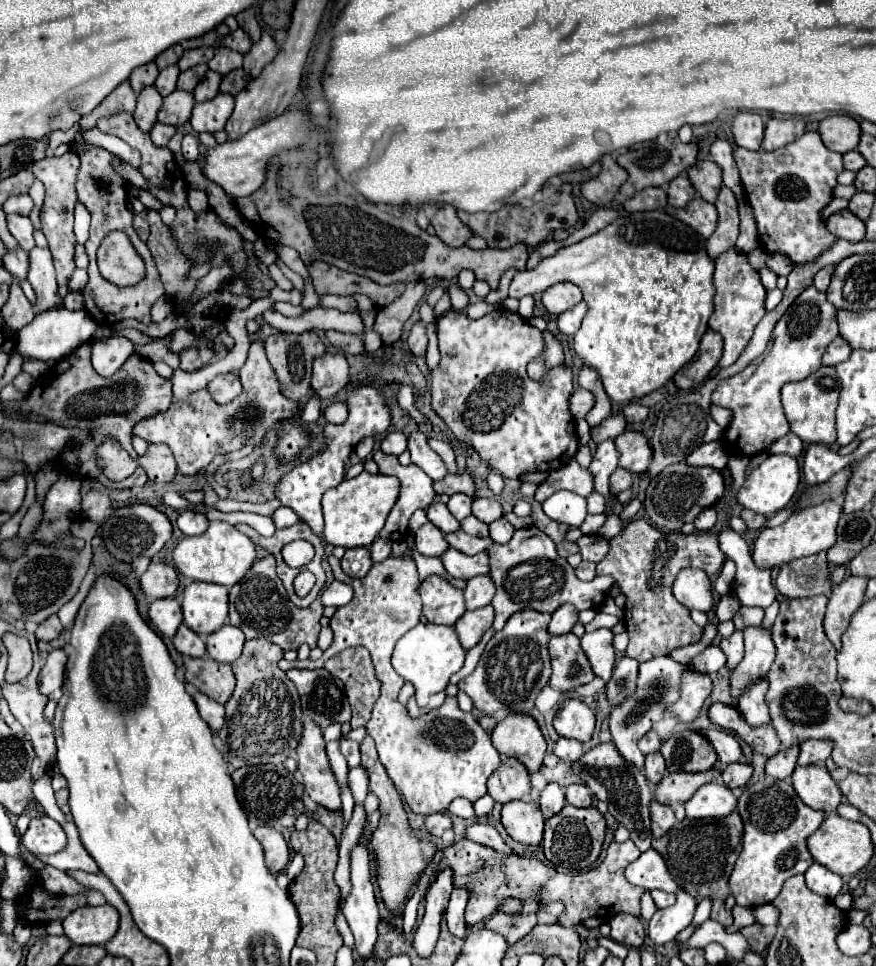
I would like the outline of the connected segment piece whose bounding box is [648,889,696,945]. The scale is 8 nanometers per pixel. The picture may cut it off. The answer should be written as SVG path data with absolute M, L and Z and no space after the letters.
M678 891L676 893L676 903L672 907L660 909L654 913L654 917L650 919L650 929L648 929L648 937L656 943L656 945L664 945L676 939L676 935L690 925L692 917L694 917L694 909L696 909L696 899L692 899L692 895L688 895L686 891Z

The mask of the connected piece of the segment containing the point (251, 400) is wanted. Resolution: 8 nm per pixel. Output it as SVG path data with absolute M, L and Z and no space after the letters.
M252 341L250 345L248 359L240 369L240 381L244 393L228 405L218 405L210 397L208 389L198 389L180 403L172 399L170 407L164 413L156 413L138 421L134 435L140 435L152 443L168 443L182 475L196 475L202 467L210 465L216 455L226 455L244 445L260 445L268 427L280 421L284 413L296 413L298 405L296 401L290 401L282 395L276 373L266 359L264 345L258 341Z

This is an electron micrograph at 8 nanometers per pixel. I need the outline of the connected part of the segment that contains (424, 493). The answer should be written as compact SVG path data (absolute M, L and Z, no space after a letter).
M376 451L372 459L376 461L380 473L400 479L400 497L390 511L386 525L380 531L380 537L388 541L402 541L404 533L408 531L408 521L412 513L416 509L428 509L428 505L436 497L432 479L416 465L402 467L394 455L384 455L382 451Z

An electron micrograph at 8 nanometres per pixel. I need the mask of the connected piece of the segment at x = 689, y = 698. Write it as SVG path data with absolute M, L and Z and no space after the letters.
M688 671L684 673L682 685L680 685L680 699L676 703L672 703L668 709L684 723L690 723L698 717L704 699L710 695L712 691L712 679L704 673L696 673L696 671Z

